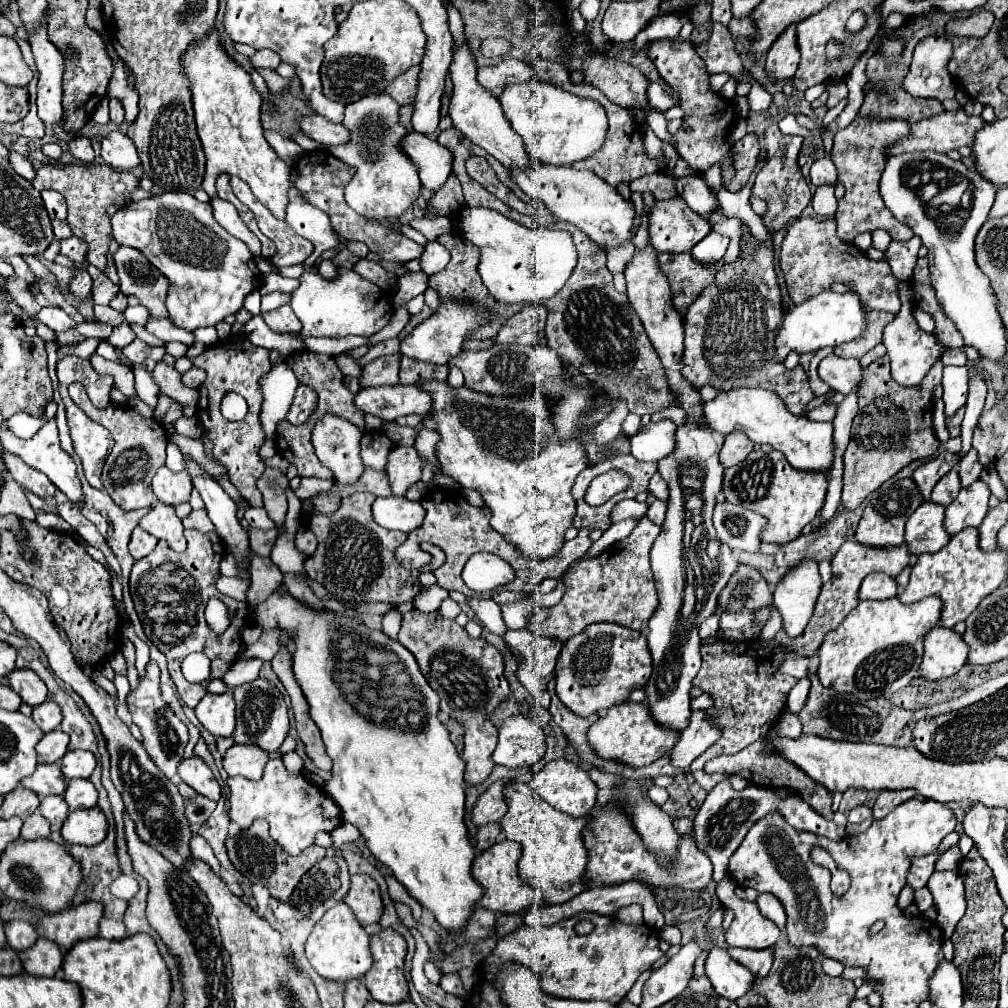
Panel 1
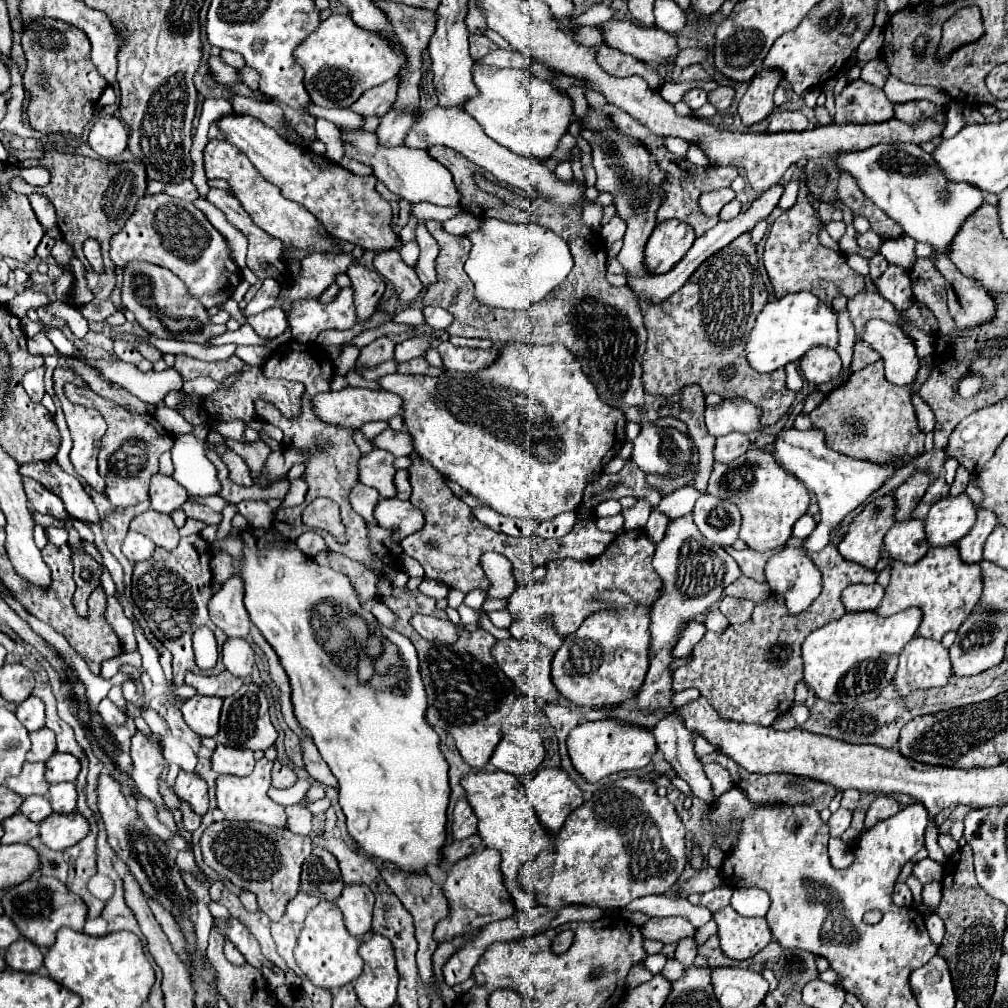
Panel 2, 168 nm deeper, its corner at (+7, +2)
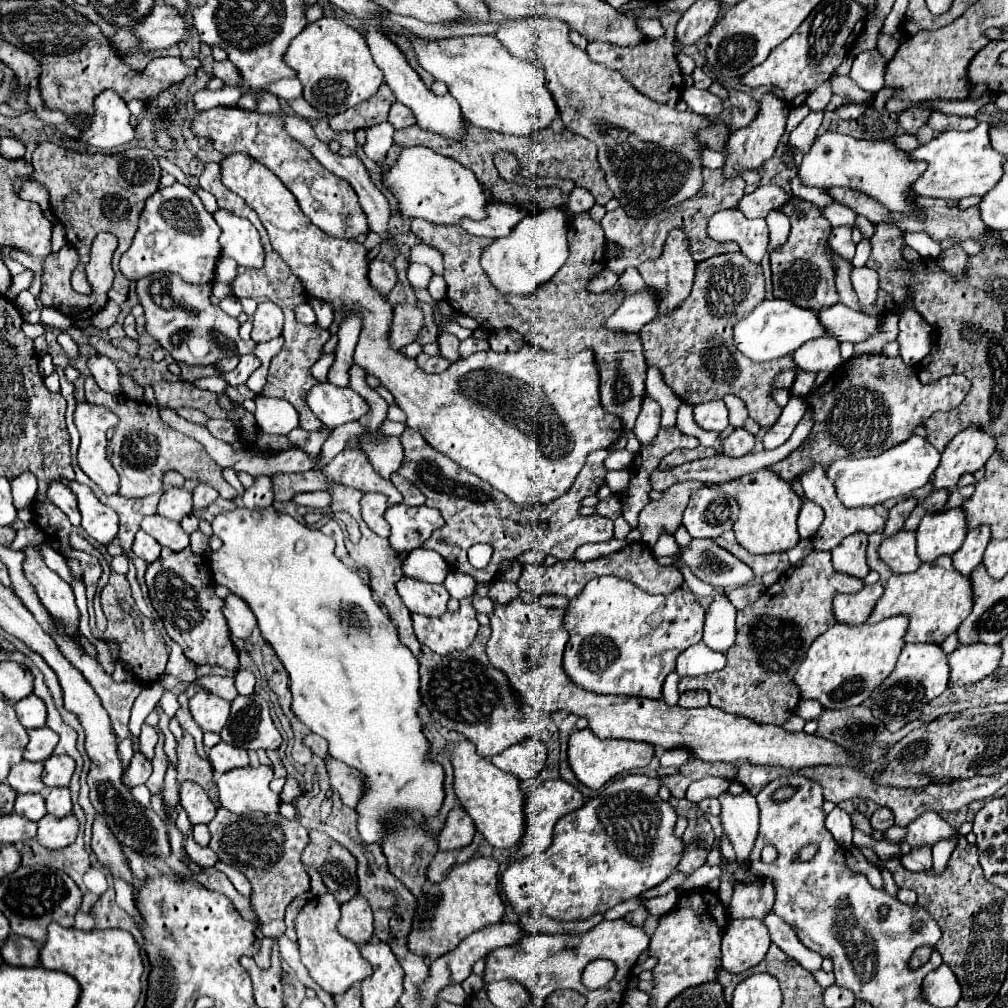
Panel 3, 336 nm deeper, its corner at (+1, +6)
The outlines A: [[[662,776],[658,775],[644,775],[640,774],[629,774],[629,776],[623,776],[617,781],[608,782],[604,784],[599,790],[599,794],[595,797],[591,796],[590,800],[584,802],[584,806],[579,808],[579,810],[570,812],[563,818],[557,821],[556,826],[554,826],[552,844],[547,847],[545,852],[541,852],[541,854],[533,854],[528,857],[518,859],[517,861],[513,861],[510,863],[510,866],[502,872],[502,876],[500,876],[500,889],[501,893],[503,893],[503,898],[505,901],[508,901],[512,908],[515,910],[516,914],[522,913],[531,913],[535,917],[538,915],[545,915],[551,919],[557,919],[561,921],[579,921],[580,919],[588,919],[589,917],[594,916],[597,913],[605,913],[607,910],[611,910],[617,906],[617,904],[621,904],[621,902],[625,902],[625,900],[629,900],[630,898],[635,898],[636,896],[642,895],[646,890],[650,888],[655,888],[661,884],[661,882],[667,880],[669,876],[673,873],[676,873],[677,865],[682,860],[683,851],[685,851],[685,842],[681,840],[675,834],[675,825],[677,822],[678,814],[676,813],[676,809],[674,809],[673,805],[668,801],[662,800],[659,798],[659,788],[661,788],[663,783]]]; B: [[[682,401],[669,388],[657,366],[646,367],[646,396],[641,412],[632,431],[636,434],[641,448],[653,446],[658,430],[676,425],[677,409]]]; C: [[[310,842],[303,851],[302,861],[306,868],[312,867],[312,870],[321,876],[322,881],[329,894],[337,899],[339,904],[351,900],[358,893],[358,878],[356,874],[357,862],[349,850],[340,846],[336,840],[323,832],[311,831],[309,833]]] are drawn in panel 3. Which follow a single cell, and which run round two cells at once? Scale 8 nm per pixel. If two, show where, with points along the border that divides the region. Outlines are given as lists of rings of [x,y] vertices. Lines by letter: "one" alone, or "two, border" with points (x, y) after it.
A: one
B: two, border (646, 395), (651, 396), (661, 406), (659, 423), (662, 426)
C: one

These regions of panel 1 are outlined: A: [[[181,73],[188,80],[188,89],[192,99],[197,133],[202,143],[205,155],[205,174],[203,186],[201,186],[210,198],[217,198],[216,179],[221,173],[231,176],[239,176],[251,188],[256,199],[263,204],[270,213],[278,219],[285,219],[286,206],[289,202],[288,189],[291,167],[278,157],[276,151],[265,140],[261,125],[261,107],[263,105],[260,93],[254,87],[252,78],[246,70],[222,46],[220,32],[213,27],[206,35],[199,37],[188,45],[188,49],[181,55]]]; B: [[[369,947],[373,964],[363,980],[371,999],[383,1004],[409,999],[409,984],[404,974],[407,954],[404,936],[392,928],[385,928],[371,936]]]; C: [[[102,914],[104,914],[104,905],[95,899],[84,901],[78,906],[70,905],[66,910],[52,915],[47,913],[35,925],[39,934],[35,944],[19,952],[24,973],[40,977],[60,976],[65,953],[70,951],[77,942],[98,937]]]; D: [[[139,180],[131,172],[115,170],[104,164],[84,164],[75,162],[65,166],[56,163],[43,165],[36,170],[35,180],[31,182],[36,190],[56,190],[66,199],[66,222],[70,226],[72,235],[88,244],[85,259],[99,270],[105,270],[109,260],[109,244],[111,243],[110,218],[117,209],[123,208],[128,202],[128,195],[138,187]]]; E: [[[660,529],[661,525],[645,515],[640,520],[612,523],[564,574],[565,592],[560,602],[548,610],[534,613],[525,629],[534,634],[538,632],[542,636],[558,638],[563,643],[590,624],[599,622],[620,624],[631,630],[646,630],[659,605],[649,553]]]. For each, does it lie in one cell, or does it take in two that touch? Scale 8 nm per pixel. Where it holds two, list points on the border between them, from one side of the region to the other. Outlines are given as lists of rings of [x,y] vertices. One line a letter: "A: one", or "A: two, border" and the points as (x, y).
A: one
B: one
C: two, border (39, 937), (43, 936), (52, 939), (65, 952)
D: one
E: two, border (638, 520), (625, 537), (613, 542), (598, 555), (577, 561)

